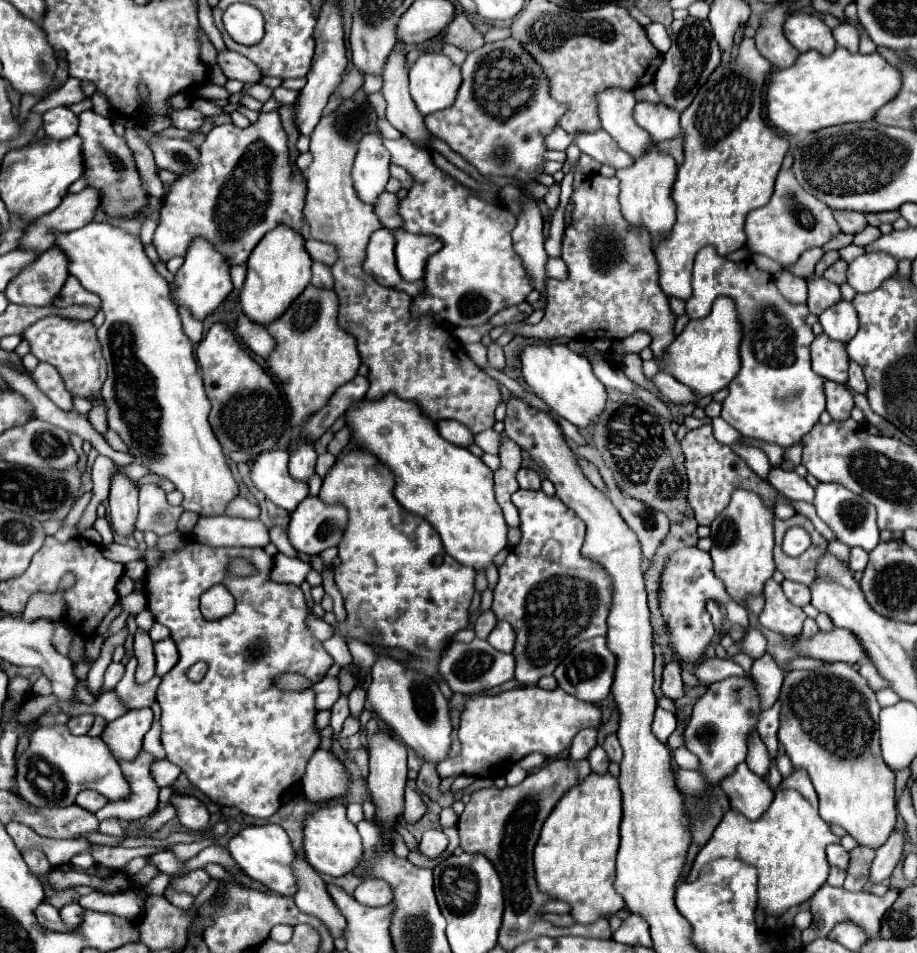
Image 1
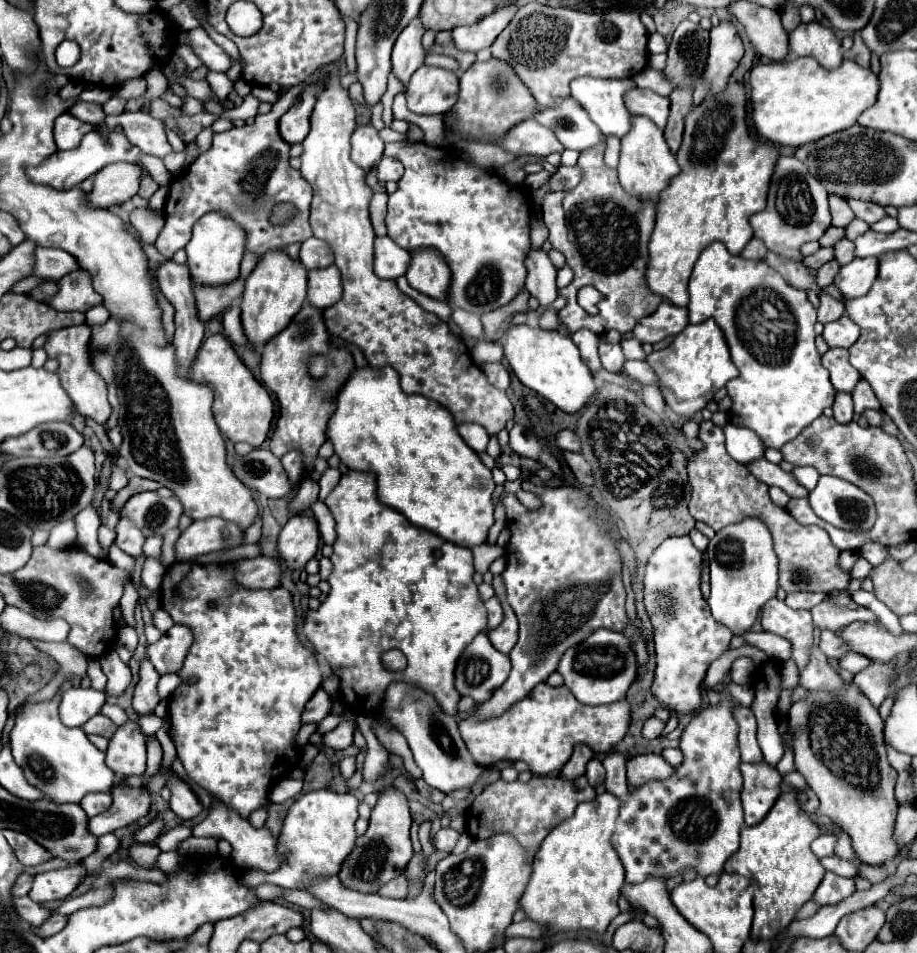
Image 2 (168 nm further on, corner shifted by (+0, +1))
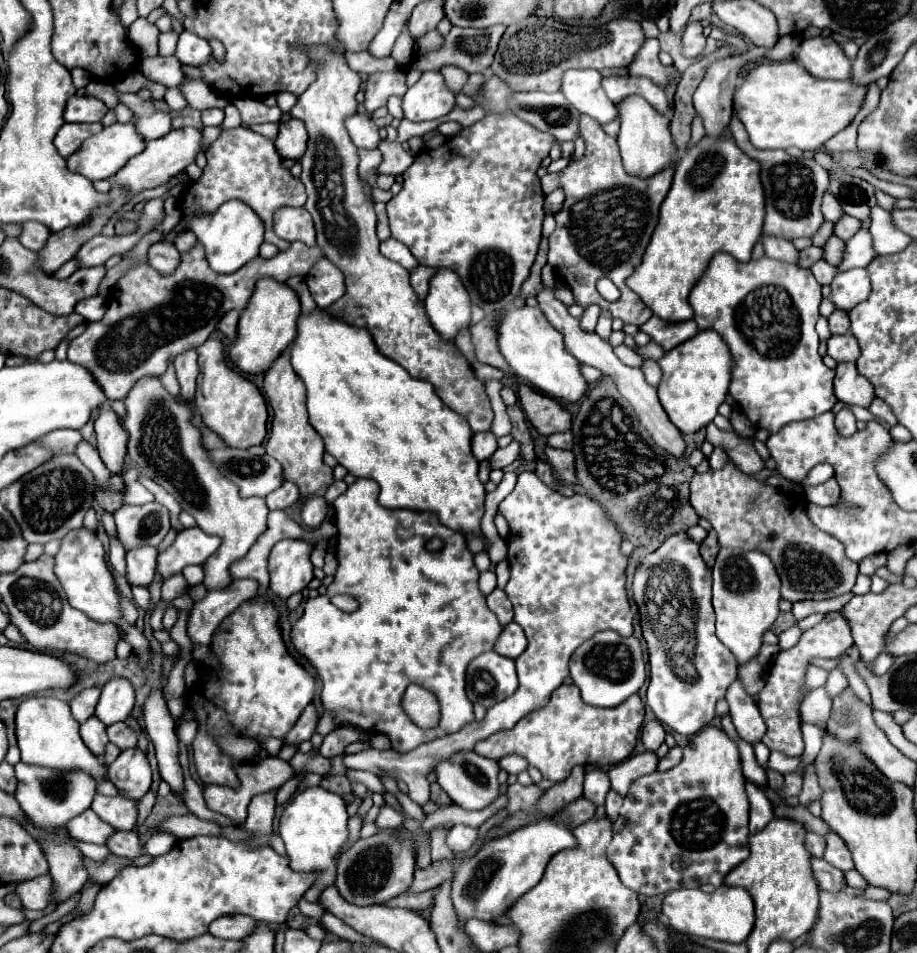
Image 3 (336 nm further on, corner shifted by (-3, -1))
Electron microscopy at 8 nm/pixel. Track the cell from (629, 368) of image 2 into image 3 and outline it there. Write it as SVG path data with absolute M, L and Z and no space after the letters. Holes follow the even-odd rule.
M626 345L614 347L614 353L618 355L618 359L620 359L622 363L626 363L626 365L630 365L630 367L642 367L642 363L644 363L644 359L642 359L636 351L628 349Z

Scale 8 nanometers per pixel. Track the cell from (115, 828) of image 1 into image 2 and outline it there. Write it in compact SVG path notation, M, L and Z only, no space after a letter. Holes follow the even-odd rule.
M151 821L149 825L141 827L137 833L135 833L135 841L139 843L155 843L157 837L161 835L161 829L163 829L163 821Z

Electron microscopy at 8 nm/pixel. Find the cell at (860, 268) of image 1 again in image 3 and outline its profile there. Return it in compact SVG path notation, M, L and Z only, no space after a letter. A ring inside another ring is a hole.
M850 269L850 271L840 271L834 281L830 283L832 287L832 303L838 309L850 311L858 303L866 301L870 295L870 273L868 269Z

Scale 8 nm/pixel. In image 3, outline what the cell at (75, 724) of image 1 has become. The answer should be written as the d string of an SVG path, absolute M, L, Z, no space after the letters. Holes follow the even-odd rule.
M114 723L106 729L106 735L108 735L108 741L118 745L120 749L128 749L128 747L136 747L136 735L134 731L124 725L124 723Z

